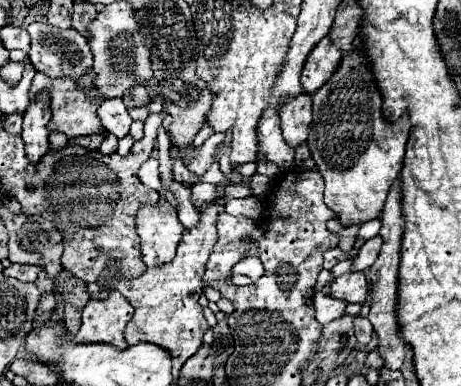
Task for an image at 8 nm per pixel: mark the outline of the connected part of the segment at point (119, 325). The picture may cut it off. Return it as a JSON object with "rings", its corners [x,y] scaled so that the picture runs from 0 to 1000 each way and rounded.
{"rings":[[[236,749],[223,775],[197,769],[180,795],[176,852],[163,868],[176,889],[232,883],[249,899],[275,899],[271,889],[271,842],[289,821],[289,795],[280,780],[258,764],[258,754]]]}

